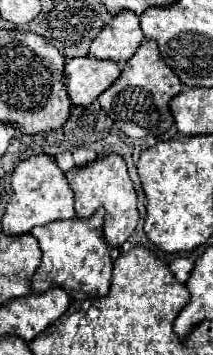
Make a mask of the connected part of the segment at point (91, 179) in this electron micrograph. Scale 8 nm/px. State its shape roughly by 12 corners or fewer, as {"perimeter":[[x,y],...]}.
{"perimeter":[[119,155],[67,175],[77,217],[105,209],[103,235],[121,247],[139,211]]}

